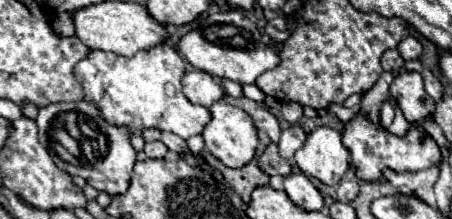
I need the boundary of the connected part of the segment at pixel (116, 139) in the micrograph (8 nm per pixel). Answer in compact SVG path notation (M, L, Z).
M82 100L82 102L60 102L60 104L50 104L50 106L46 106L46 108L40 108L40 110L38 110L38 118L36 118L36 124L38 124L38 128L40 128L40 142L48 148L48 146L50 146L50 128L52 128L54 118L58 116L58 112L72 112L72 110L86 114L88 118L92 118L92 120L100 126L100 130L108 136L108 152L106 152L104 158L100 158L100 160L96 160L96 162L88 162L88 164L80 164L80 166L74 166L74 164L64 162L58 154L54 154L54 162L56 162L62 170L66 170L68 174L72 174L72 176L82 176L90 186L94 186L96 190L108 192L110 196L116 196L116 194L126 192L128 186L130 186L132 168L134 168L134 164L136 164L136 150L134 150L132 144L130 144L130 136L132 136L132 134L128 132L128 128L116 128L116 126L108 124L108 122L100 116L100 110L98 110L94 104L88 104L86 100Z

